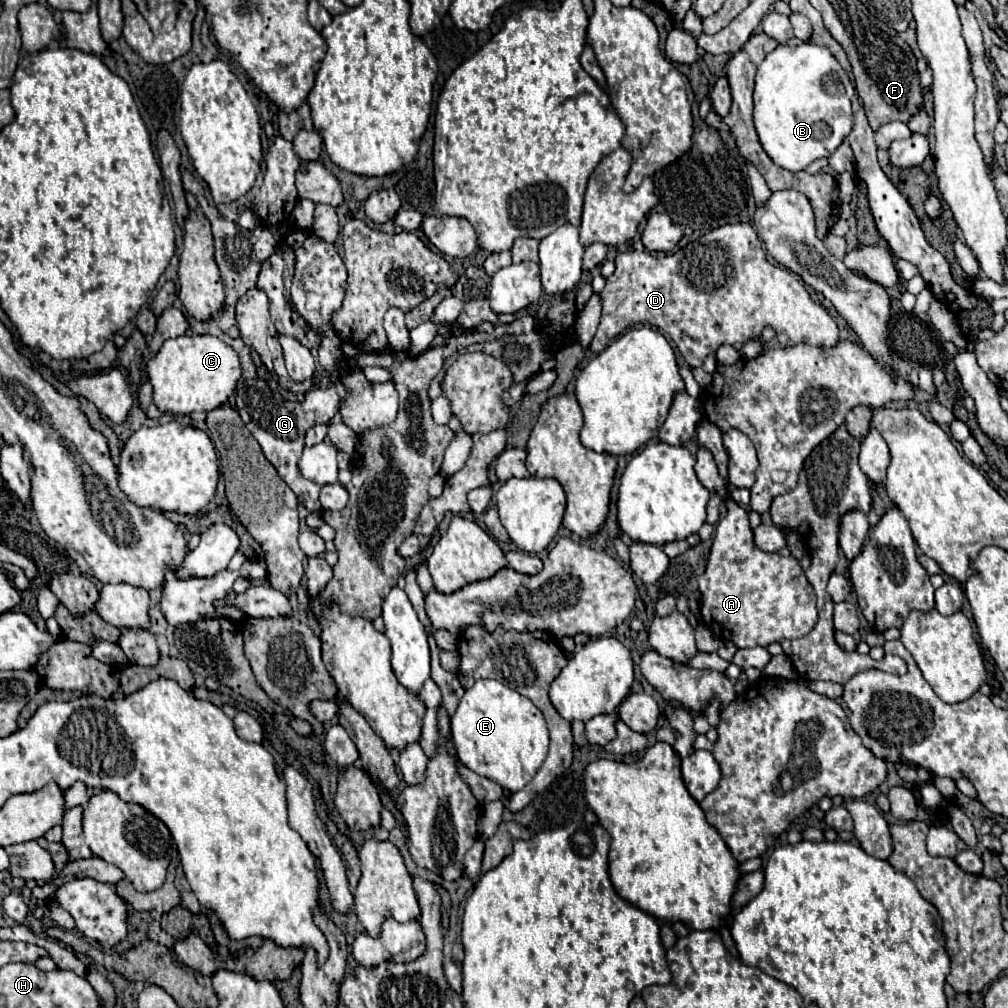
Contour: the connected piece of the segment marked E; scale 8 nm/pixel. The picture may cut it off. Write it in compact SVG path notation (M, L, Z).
M477 679L475 685L465 691L455 715L451 717L451 731L459 761L507 791L523 789L547 757L549 729L543 713L533 705L533 701L497 679Z

